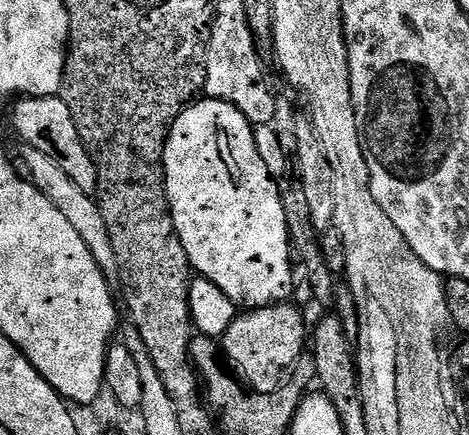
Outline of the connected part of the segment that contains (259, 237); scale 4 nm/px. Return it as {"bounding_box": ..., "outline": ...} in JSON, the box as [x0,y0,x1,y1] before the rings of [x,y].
{"bounding_box":[165,99,295,310],"outline":[[[198,99],[177,116],[165,141],[165,194],[189,264],[215,283],[234,305],[246,310],[288,302],[293,293],[295,264],[279,187],[255,147],[254,128],[245,113],[231,103]]]}

